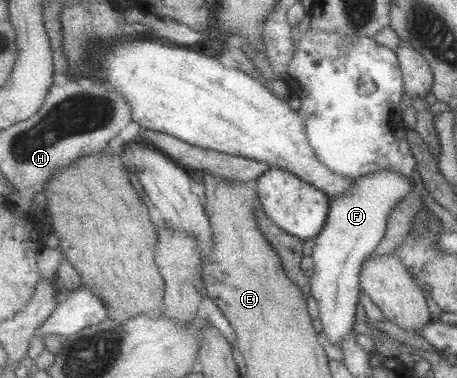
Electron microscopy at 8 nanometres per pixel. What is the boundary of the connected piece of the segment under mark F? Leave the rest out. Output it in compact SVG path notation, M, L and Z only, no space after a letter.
M379 170L360 175L344 194L329 199L327 219L315 236L315 245L310 256L315 270L309 277L309 287L319 310L317 319L320 321L321 333L333 346L340 346L346 336L353 334L355 306L360 294L358 275L361 264L374 252L384 236L386 217L411 189L411 181L400 176L399 172Z

